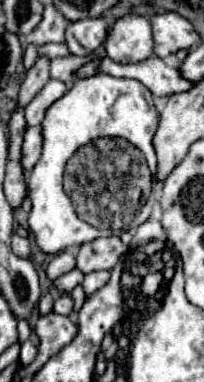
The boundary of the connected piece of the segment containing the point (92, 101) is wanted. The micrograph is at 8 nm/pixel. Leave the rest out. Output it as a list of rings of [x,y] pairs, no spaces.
[[[103,74],[75,80],[69,92],[49,106],[41,126],[43,154],[27,182],[29,198],[33,202],[33,208],[29,212],[29,230],[41,252],[59,254],[65,252],[69,246],[81,246],[85,242],[101,238],[101,230],[77,218],[69,196],[63,192],[61,178],[67,160],[85,142],[91,142],[101,136],[121,136],[133,142],[133,146],[137,146],[145,154],[149,170],[154,177],[157,172],[157,156],[153,148],[153,136],[159,126],[159,112],[153,104],[153,94],[147,86],[141,86],[141,82],[137,80]]]

